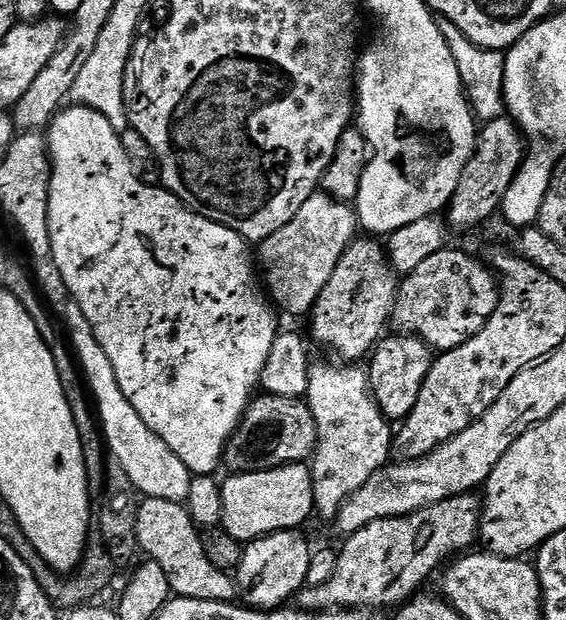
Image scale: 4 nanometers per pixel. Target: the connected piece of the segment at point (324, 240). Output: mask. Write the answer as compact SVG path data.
M317 193L308 198L306 205L302 205L302 209L298 209L292 220L278 229L278 233L266 237L259 244L258 263L263 278L264 275L268 278L267 290L281 312L284 310L292 315L304 315L315 308L320 294L336 272L338 261L352 240L357 238L356 227L357 212L347 202Z

